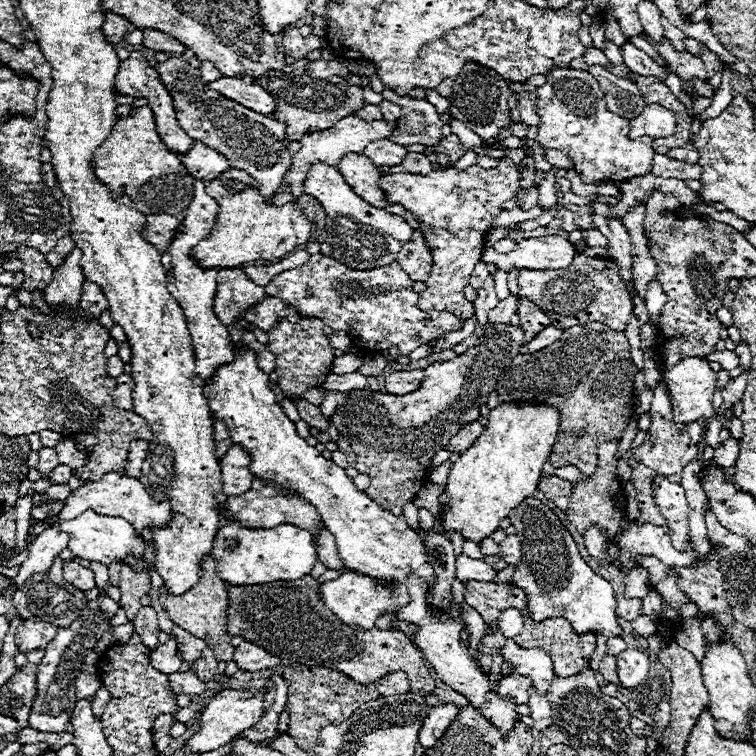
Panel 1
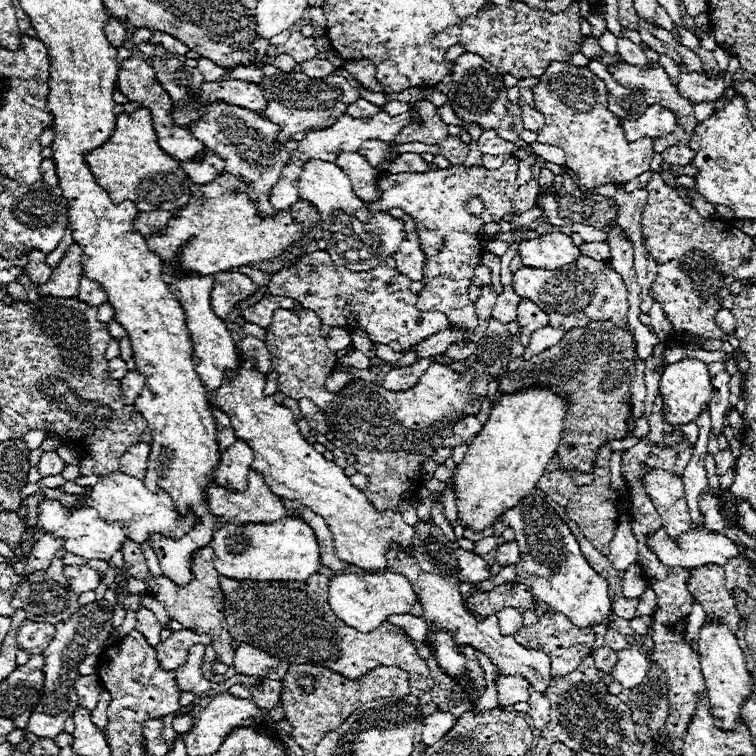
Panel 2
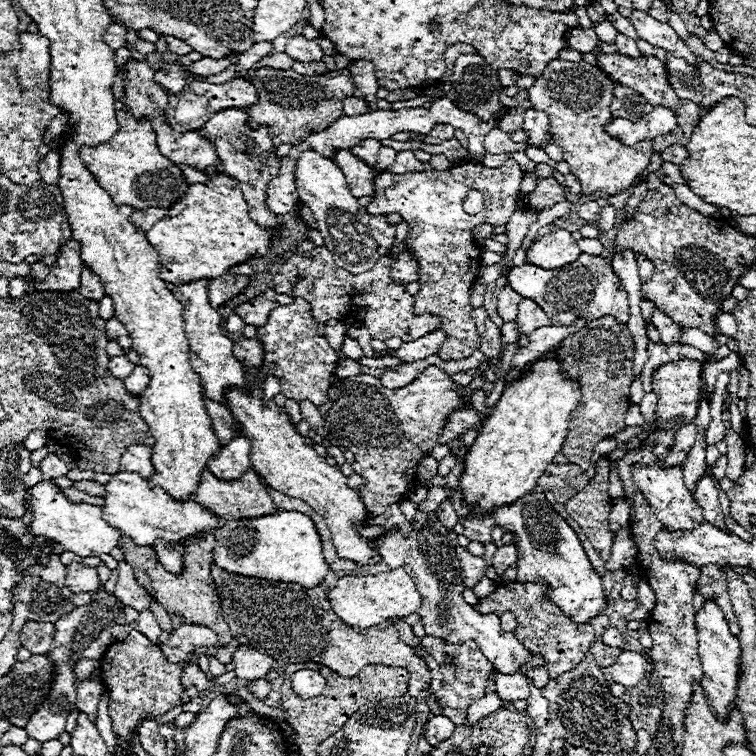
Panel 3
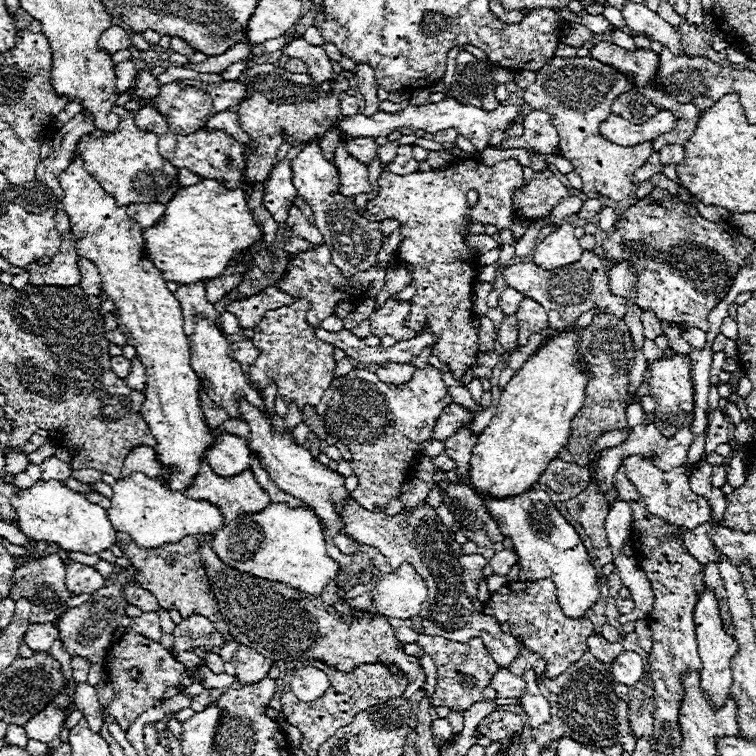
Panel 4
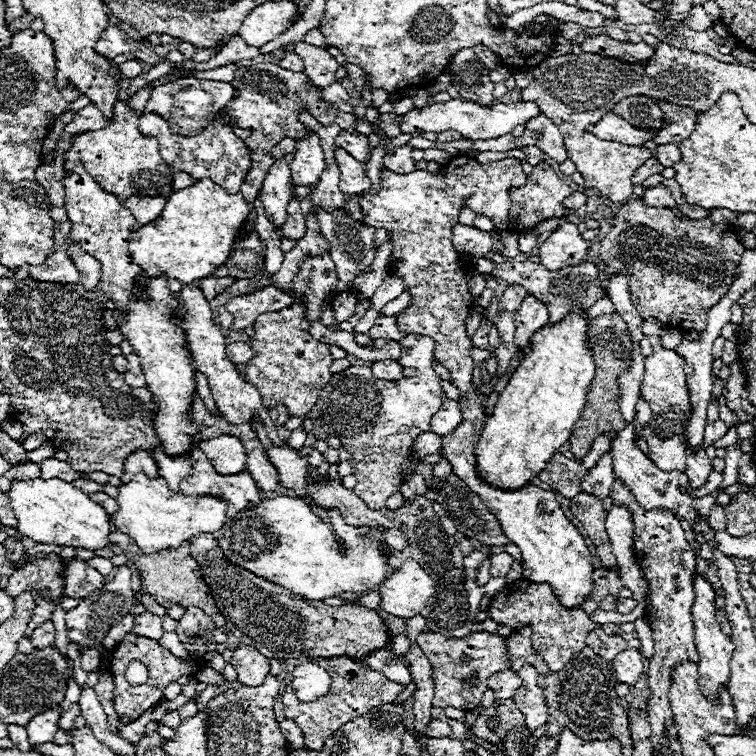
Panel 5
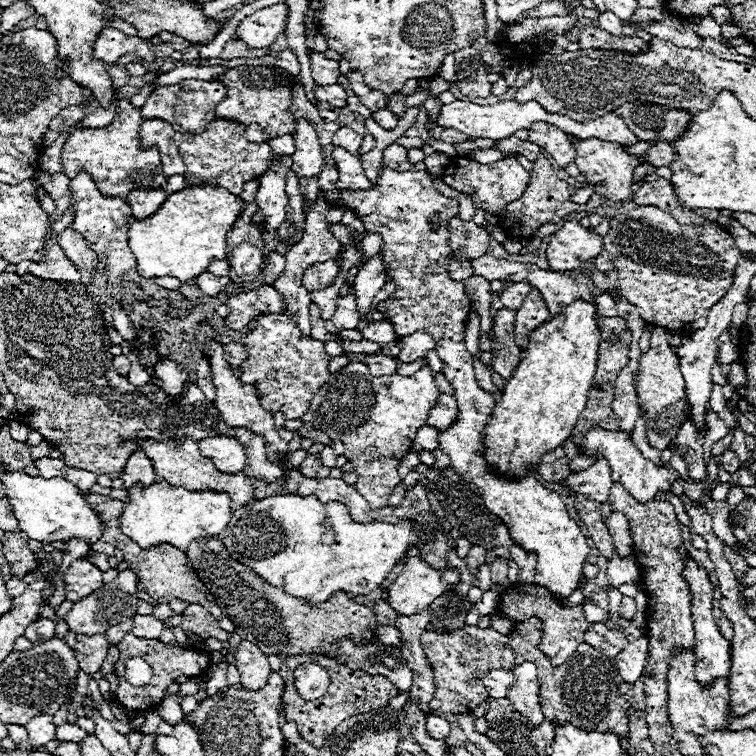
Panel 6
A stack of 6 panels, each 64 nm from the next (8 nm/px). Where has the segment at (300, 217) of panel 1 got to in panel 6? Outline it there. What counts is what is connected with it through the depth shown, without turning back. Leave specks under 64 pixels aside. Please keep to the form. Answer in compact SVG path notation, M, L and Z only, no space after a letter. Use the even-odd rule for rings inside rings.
M212 184L188 186L170 194L158 214L152 214L146 220L130 218L128 246L136 256L136 270L144 278L174 276L182 284L196 280L208 270L212 260L224 260L228 256L226 236L244 208L246 204L240 196Z

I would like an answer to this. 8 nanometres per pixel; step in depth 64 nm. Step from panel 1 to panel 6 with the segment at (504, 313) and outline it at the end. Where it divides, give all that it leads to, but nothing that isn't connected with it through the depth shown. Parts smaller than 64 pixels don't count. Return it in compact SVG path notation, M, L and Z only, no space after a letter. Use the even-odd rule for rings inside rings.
M514 282L514 284L510 284L510 286L502 292L502 304L504 304L504 308L508 308L508 310L518 310L530 290L532 290L532 288L530 288L530 284L526 284L526 282Z

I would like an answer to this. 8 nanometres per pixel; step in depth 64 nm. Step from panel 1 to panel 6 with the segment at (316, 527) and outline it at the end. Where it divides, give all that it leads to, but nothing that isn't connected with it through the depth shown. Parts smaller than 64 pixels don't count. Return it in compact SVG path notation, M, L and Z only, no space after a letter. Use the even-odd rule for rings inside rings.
M180 438L180 440L144 440L140 442L140 450L154 462L154 472L158 478L170 482L170 486L182 486L186 490L216 490L216 492L226 492L232 498L232 510L248 504L254 500L254 488L252 480L244 474L224 474L216 470L216 466L200 454L198 446L190 438Z

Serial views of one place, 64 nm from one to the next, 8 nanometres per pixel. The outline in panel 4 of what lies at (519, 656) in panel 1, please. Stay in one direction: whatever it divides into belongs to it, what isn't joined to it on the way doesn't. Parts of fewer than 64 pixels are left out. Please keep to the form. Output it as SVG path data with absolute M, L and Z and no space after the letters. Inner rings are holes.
M350 498L348 506L344 508L344 524L352 538L378 548L380 554L388 558L392 570L396 570L402 562L408 562L414 566L416 574L422 574L426 578L424 582L428 588L428 598L418 614L422 618L424 634L442 636L454 642L468 642L468 638L478 636L482 638L494 662L502 668L510 668L510 664L520 656L522 644L512 634L502 632L500 622L496 618L478 614L470 604L462 584L462 568L450 548L452 534L446 530L436 510L432 510L428 504L422 504L418 508L412 508L410 514L404 510L398 516L386 516L384 512L368 512L354 498Z

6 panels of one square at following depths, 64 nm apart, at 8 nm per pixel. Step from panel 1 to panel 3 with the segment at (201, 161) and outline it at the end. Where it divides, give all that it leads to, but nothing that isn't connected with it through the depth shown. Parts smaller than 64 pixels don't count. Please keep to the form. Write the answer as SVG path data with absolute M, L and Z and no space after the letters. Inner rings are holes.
M182 166L182 172L186 174L186 180L190 184L206 184L210 180L206 174L202 174L198 168L192 168L192 166Z

